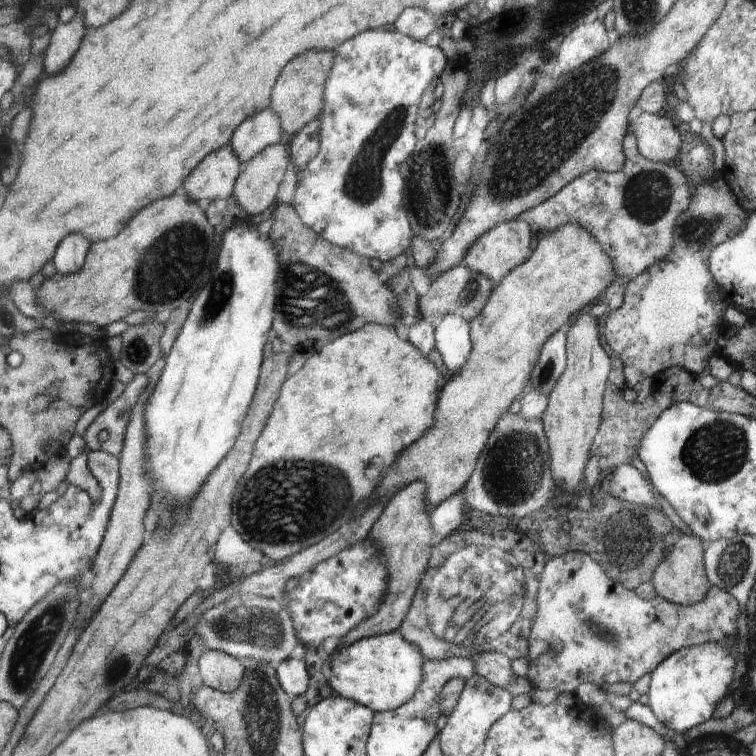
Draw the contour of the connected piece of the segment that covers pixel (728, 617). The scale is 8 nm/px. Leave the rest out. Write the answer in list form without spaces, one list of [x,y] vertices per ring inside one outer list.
[[[569,551],[568,554],[564,554],[559,558],[552,558],[552,560],[547,563],[546,570],[543,570],[541,579],[539,582],[540,614],[536,614],[536,630],[532,630],[532,654],[528,654],[527,656],[528,674],[526,674],[526,677],[530,680],[533,688],[540,690],[555,688],[561,694],[564,692],[574,693],[576,688],[584,682],[594,683],[603,689],[615,682],[627,682],[628,684],[634,685],[634,682],[639,681],[641,677],[653,673],[664,660],[671,657],[671,655],[679,649],[714,642],[714,644],[720,644],[720,646],[731,650],[734,649],[737,644],[737,620],[740,614],[740,604],[734,596],[731,596],[728,592],[724,592],[724,590],[720,590],[720,588],[716,586],[712,586],[711,590],[708,590],[707,597],[705,597],[703,601],[696,602],[692,605],[678,605],[659,596],[651,600],[642,599],[639,598],[634,591],[627,590],[617,582],[613,582],[610,576],[606,574],[603,568],[600,567],[590,555],[586,555],[580,551]]]

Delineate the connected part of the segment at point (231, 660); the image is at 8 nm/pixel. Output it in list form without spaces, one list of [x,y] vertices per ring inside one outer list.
[[[207,649],[198,661],[202,685],[220,692],[230,693],[239,689],[246,675],[246,668],[238,659],[223,651]]]

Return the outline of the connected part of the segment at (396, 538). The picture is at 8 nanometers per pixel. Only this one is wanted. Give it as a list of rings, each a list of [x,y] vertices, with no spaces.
[[[422,481],[405,485],[400,489],[384,508],[382,515],[376,520],[368,538],[377,542],[387,558],[387,570],[390,581],[387,583],[387,595],[379,613],[372,614],[363,625],[356,626],[351,633],[345,637],[344,643],[339,648],[350,646],[352,643],[365,638],[390,634],[399,629],[407,619],[411,611],[412,602],[415,601],[415,594],[427,573],[427,565],[430,561],[430,542],[435,538],[430,512],[427,507],[427,487]]]

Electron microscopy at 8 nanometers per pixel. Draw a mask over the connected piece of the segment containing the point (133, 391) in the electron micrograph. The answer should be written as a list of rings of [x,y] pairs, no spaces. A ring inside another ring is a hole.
[[[134,374],[124,392],[112,404],[108,404],[92,422],[83,436],[90,451],[104,450],[108,454],[114,454],[116,458],[120,457],[132,410],[148,388],[149,377],[150,374]],[[100,432],[108,432],[108,438],[104,442],[100,442]]]

